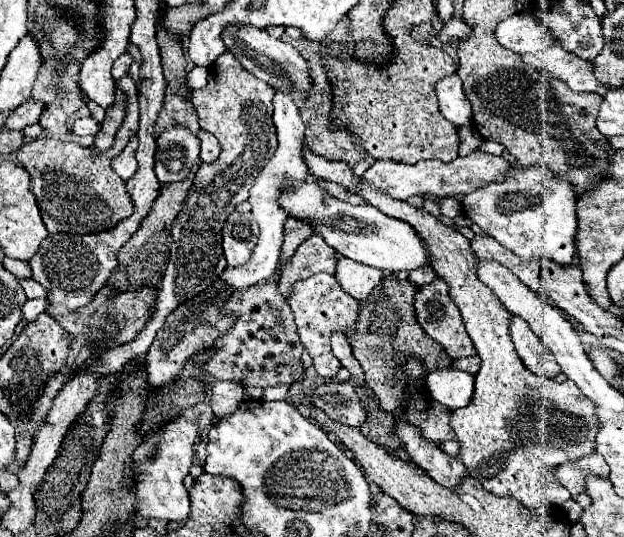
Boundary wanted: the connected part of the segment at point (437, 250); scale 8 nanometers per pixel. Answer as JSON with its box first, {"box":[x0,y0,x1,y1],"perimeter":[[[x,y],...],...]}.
{"box":[303,146,599,508],"perimeter":[[[303,146],[303,162],[311,176],[337,182],[347,192],[357,194],[367,204],[379,208],[383,214],[407,222],[419,234],[423,246],[427,246],[435,272],[447,282],[449,294],[457,304],[481,358],[481,368],[475,374],[473,400],[465,408],[453,410],[449,420],[455,440],[459,442],[459,456],[469,474],[491,494],[513,496],[529,508],[561,506],[569,500],[571,494],[557,484],[553,468],[595,452],[595,436],[599,430],[595,406],[587,398],[579,398],[575,382],[565,380],[559,384],[555,380],[539,378],[521,364],[509,336],[509,318],[513,314],[499,302],[499,298],[495,298],[495,294],[491,294],[491,288],[479,282],[475,254],[469,240],[455,228],[431,216],[427,210],[415,208],[405,200],[395,200],[363,182],[361,176],[353,174],[347,162],[327,160],[313,154],[307,146]]]}

